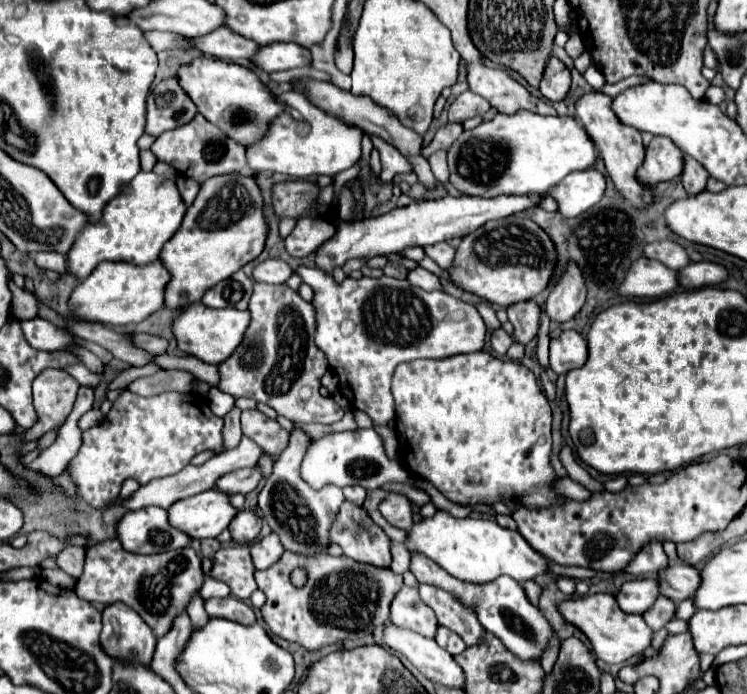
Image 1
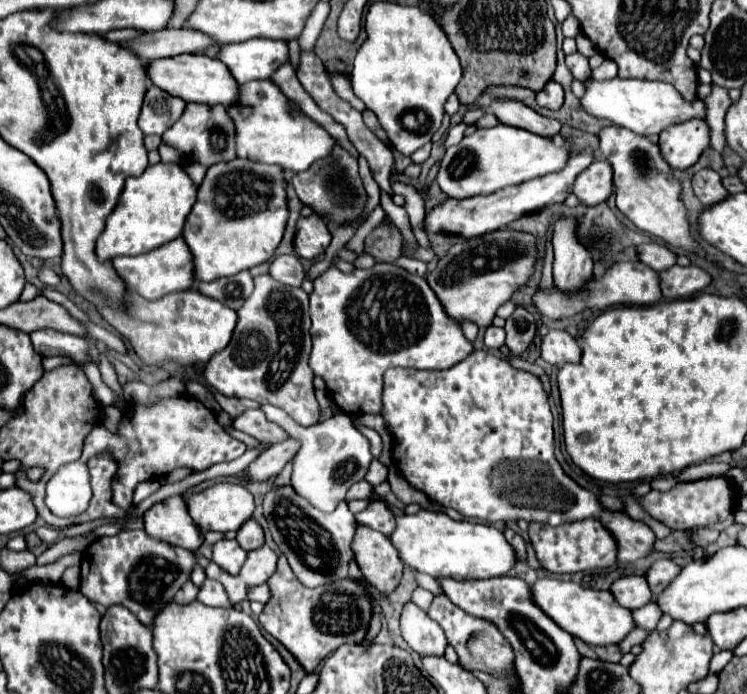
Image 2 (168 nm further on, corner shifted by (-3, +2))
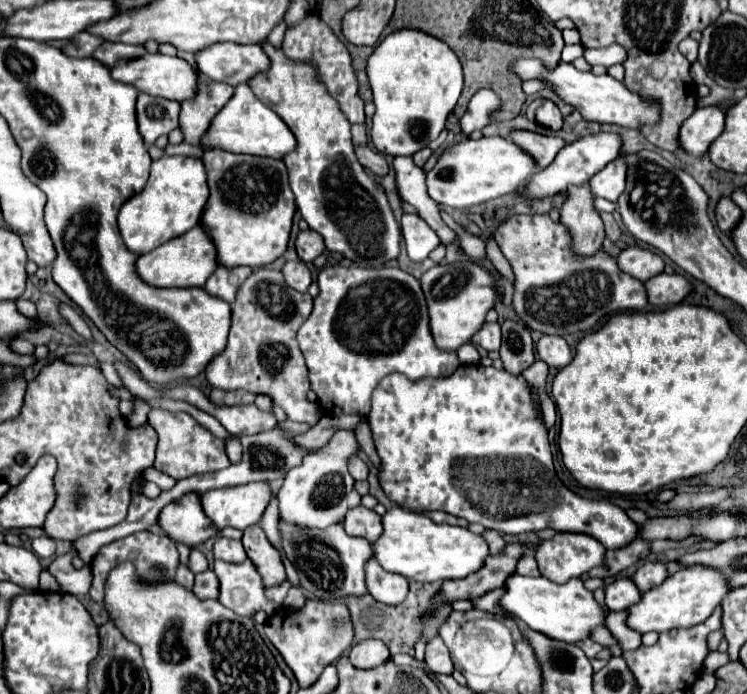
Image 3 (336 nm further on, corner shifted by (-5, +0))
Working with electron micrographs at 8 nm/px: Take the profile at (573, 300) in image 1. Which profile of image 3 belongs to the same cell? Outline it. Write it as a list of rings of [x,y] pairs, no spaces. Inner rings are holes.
[[[588,186],[570,188],[568,200],[560,208],[560,222],[568,228],[572,236],[572,250],[578,258],[594,256],[602,250],[604,224],[600,214],[592,206],[592,192]]]

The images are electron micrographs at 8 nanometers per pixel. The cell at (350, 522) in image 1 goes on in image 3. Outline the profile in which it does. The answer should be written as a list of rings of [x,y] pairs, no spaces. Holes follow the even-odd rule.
[[[374,556],[366,562],[366,586],[368,592],[384,604],[400,604],[408,594],[408,580],[386,572]]]

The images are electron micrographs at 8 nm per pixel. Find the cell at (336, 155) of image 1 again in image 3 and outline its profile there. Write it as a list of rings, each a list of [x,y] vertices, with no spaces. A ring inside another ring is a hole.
[[[242,82],[236,86],[230,102],[216,114],[208,134],[204,136],[204,144],[224,148],[234,154],[252,154],[252,156],[268,156],[274,160],[282,160],[288,152],[296,148],[294,134],[270,108],[266,108],[252,92],[252,88]]]

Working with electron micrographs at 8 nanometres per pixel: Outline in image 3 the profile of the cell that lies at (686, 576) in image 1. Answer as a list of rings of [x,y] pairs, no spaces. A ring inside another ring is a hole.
[[[646,562],[632,576],[632,580],[638,584],[638,588],[642,592],[652,590],[654,586],[662,584],[666,578],[668,578],[668,570],[666,570],[666,564],[662,564],[662,562]]]

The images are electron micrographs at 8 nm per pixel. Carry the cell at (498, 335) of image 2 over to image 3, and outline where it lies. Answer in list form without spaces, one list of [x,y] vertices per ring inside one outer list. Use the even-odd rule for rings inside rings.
[[[486,322],[474,336],[472,342],[476,346],[482,346],[486,350],[498,350],[500,348],[500,324]]]

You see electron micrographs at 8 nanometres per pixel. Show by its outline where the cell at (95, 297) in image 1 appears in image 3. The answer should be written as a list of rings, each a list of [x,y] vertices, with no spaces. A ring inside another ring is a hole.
[[[202,226],[154,248],[154,252],[142,254],[136,260],[138,276],[156,288],[190,288],[190,286],[204,286],[208,276],[216,270],[216,250],[212,240],[208,238]]]

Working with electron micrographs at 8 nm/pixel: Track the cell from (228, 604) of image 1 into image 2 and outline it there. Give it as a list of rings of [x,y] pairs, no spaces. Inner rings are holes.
[[[206,578],[204,584],[200,586],[200,592],[198,592],[196,600],[206,604],[206,606],[230,606],[228,594],[222,588],[222,584],[216,582],[216,580],[210,580],[210,578]]]

